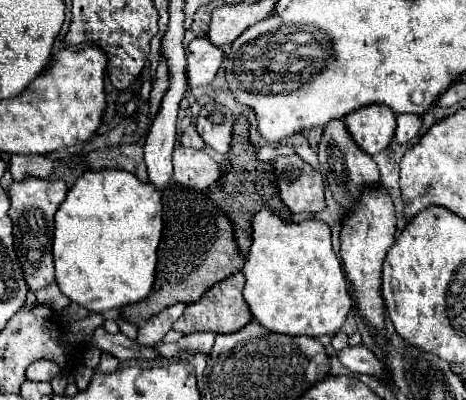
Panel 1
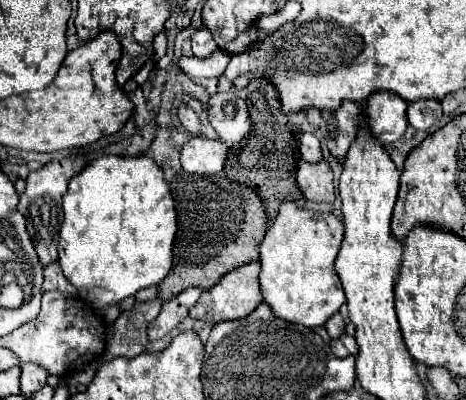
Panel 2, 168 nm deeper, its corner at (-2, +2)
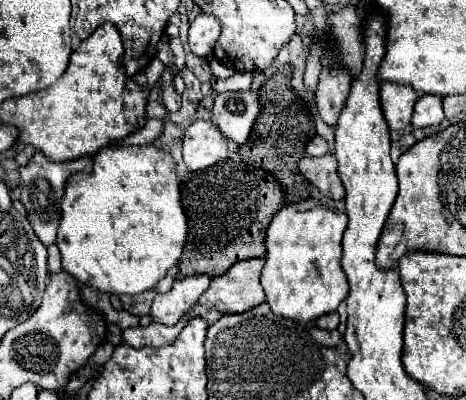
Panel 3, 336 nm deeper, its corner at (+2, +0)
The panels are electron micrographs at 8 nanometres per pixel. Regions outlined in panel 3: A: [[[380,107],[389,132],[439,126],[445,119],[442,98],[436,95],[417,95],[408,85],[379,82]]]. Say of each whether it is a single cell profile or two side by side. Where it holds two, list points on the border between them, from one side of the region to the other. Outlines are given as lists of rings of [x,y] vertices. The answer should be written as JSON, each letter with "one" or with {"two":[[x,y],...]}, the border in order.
{"A":{"two":[[419,96],[413,104],[410,126]]}}

